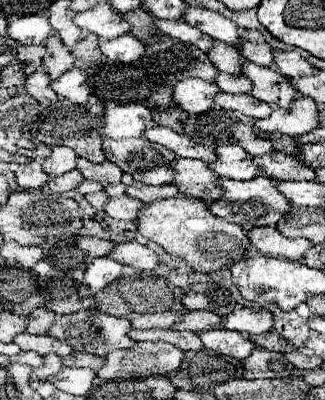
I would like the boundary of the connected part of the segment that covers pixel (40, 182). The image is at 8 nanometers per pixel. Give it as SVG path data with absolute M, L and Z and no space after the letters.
M31 160L29 164L21 166L21 170L17 170L17 184L21 188L45 188L47 180L49 174L35 160Z

